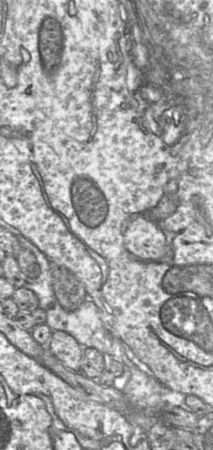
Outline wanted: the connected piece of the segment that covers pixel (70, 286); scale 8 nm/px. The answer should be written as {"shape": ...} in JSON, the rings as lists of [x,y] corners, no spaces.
{"shape":[[[50,261],[50,274],[55,296],[66,311],[75,311],[88,298],[82,282],[64,266]]]}

